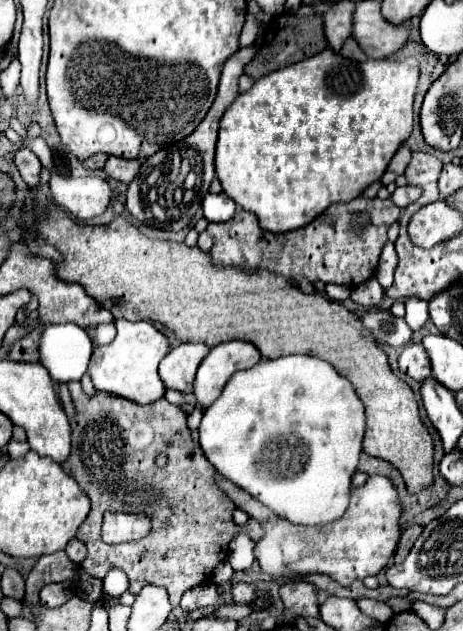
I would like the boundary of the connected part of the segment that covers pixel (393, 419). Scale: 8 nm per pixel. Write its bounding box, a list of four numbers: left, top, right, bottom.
[19,167,433,493]

